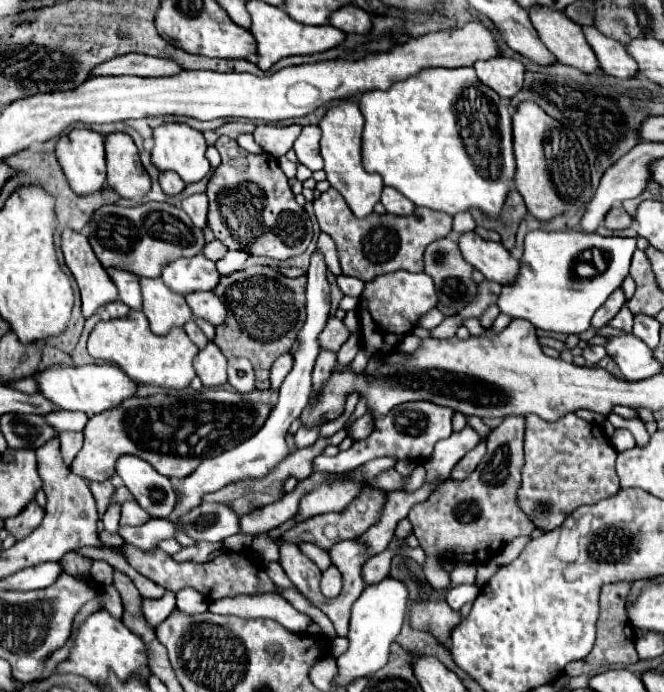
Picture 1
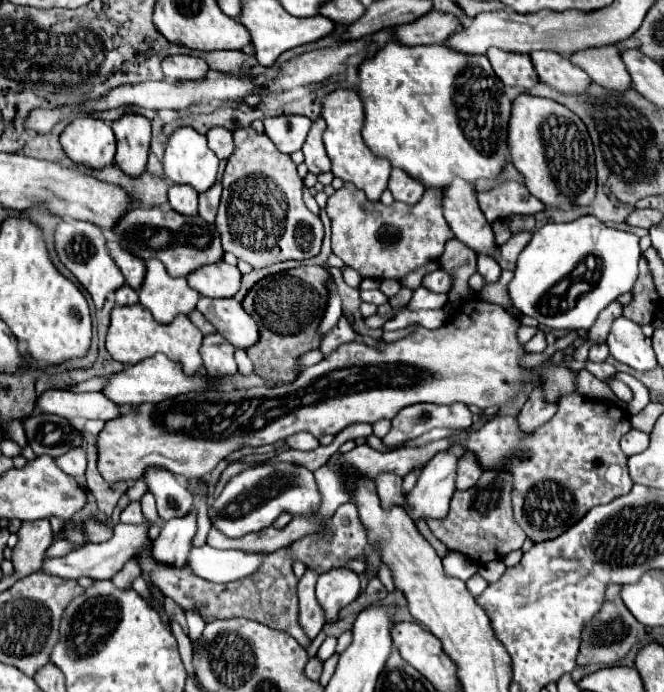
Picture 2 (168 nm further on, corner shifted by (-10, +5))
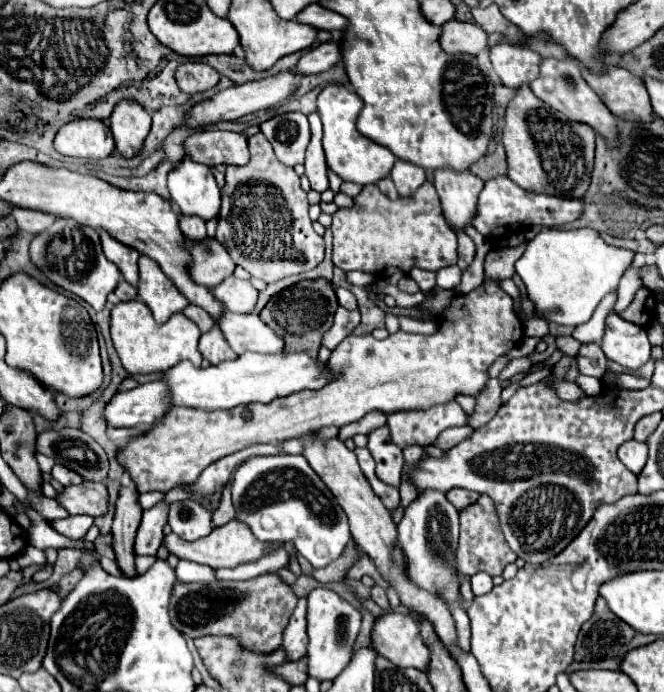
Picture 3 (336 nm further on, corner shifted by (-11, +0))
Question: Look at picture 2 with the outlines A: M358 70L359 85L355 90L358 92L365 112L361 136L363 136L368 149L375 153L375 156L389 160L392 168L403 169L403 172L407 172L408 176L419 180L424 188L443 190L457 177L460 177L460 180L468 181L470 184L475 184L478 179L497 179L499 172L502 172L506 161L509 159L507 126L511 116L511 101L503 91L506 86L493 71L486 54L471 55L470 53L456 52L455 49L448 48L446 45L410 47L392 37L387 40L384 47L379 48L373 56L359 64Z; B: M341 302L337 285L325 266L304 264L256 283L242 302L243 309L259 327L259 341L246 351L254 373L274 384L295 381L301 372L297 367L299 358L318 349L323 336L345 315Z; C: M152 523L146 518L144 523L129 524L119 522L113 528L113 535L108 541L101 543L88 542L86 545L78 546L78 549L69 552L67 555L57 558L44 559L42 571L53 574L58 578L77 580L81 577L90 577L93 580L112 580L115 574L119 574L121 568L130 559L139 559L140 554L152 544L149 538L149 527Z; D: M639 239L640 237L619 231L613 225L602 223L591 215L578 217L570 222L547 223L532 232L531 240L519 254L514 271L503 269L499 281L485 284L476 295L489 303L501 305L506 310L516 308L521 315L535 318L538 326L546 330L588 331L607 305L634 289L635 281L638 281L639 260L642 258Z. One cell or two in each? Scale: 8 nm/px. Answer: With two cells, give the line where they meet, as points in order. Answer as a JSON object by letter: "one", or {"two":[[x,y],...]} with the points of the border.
{"A":"one","B":{"two":[[330,279],[326,283],[327,304],[318,326],[318,331],[322,336]]},"C":"one","D":{"two":[[514,271],[507,286],[507,292],[514,307]]}}

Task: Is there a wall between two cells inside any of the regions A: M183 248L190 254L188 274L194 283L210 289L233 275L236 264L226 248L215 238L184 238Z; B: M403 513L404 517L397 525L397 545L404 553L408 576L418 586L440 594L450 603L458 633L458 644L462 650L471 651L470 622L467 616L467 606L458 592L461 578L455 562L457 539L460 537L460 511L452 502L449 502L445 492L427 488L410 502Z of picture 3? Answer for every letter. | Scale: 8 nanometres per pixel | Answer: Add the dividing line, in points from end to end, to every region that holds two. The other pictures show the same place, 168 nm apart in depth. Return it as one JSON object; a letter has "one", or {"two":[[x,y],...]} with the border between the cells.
{"A":"one","B":"one"}

